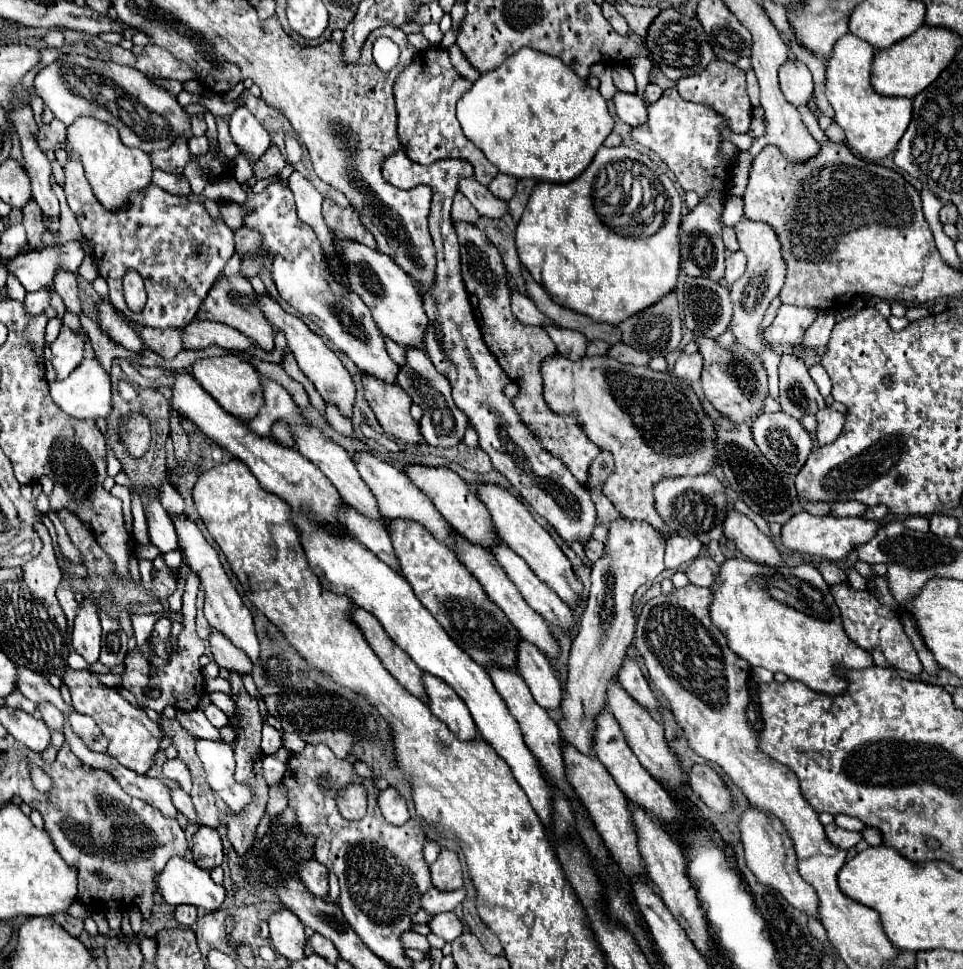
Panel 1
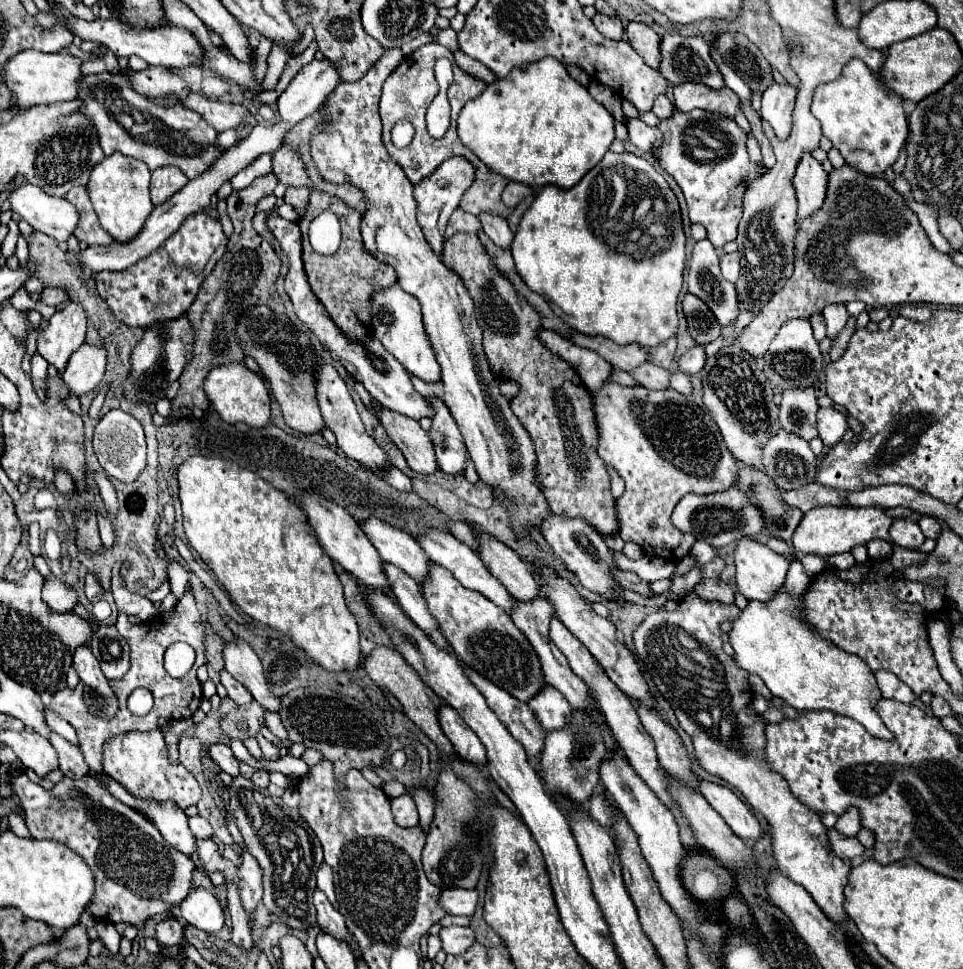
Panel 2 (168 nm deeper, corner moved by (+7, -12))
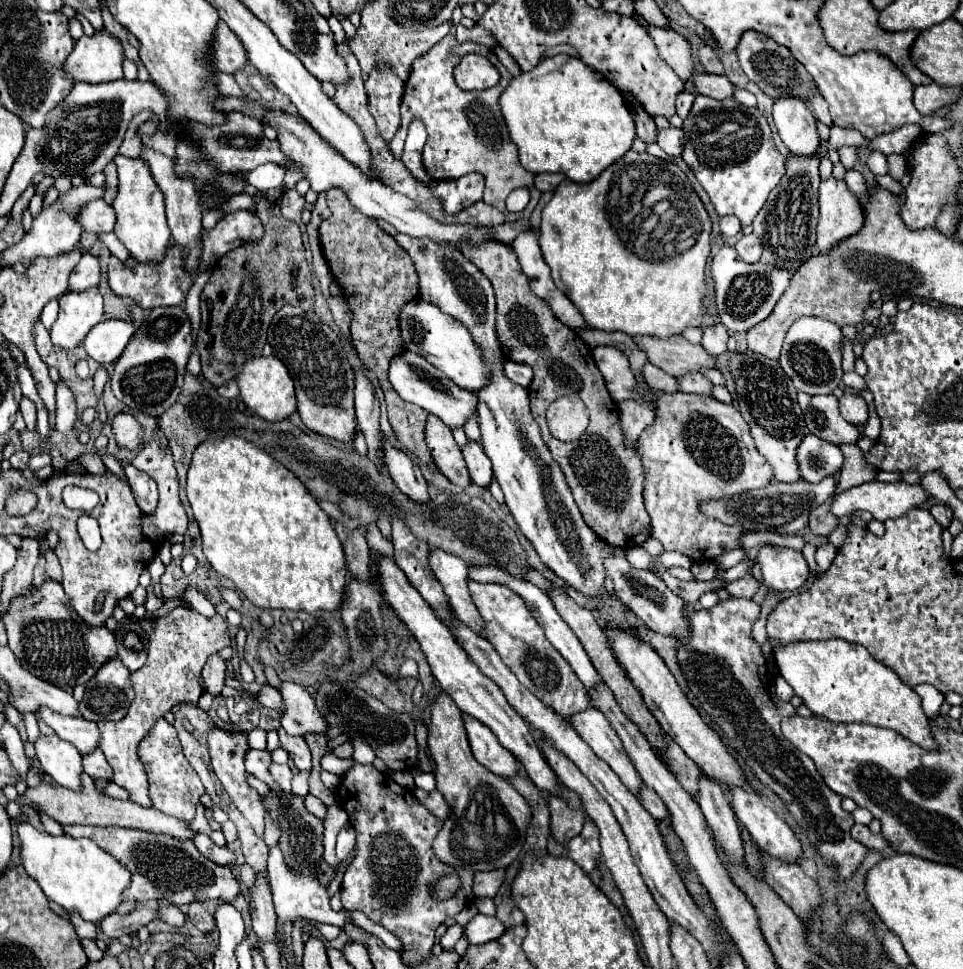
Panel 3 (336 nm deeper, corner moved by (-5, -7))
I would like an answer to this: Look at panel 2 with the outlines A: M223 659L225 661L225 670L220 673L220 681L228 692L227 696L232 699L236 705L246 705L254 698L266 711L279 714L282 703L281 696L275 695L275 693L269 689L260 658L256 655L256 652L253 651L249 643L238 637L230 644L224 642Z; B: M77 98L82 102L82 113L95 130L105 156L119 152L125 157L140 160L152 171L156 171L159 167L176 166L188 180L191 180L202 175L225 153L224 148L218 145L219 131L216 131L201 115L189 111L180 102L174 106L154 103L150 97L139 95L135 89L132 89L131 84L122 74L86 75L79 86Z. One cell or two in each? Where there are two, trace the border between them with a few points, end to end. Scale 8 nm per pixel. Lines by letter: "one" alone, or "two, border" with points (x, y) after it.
A: two, border (225, 669), (239, 682), (253, 697)
B: one

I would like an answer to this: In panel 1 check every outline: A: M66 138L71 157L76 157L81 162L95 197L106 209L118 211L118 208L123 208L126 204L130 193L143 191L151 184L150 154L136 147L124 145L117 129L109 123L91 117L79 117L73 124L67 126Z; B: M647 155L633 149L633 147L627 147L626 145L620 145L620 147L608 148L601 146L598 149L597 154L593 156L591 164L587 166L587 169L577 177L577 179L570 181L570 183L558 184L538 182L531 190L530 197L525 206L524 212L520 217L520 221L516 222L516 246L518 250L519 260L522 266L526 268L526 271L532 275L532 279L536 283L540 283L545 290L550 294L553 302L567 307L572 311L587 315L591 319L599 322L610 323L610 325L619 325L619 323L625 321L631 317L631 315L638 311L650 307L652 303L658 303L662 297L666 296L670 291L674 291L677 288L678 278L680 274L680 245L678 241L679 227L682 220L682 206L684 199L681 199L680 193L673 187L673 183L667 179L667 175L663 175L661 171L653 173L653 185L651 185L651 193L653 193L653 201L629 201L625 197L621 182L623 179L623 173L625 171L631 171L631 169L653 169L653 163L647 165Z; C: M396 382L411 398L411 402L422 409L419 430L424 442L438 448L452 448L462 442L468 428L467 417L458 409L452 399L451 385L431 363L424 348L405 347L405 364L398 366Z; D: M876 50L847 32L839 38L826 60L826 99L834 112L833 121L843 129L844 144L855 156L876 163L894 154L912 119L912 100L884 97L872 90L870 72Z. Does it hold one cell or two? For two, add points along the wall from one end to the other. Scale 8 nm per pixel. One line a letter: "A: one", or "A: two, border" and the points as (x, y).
A: one
B: one
C: one
D: one

